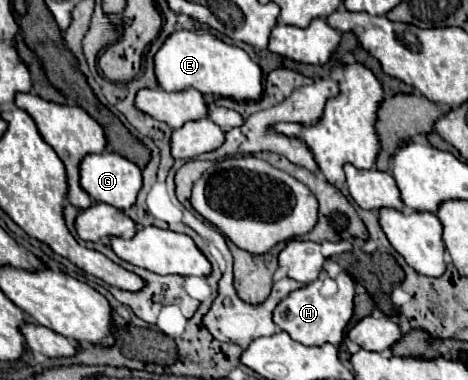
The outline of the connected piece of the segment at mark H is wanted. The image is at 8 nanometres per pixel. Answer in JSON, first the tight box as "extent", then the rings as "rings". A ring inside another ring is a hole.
{"extent":[272,271,354,347],"rings":[[[322,271],[322,277],[318,277],[316,281],[292,291],[274,309],[272,319],[274,319],[276,327],[286,331],[294,341],[298,341],[302,345],[332,343],[332,345],[338,347],[342,337],[344,337],[344,331],[350,323],[350,317],[352,317],[352,299],[354,299],[354,281],[352,281],[352,277],[346,275],[346,273],[336,275],[336,293],[332,297],[324,297],[320,293],[324,277],[326,275]]]}

